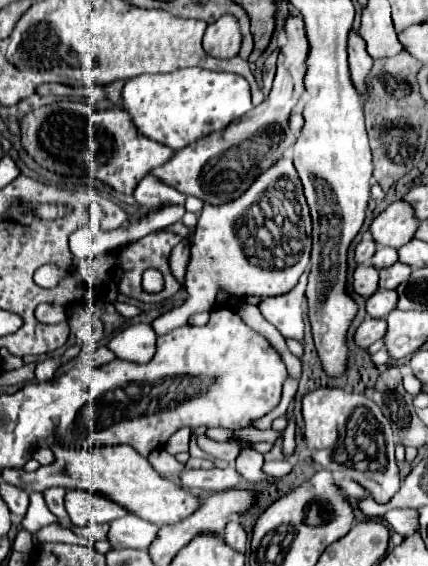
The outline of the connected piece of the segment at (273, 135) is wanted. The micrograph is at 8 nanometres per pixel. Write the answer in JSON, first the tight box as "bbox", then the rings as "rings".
{"bbox":[151,16,309,206],"rings":[[[301,16],[289,18],[285,22],[285,32],[289,42],[281,48],[277,74],[269,98],[239,120],[233,120],[225,130],[213,132],[203,140],[197,140],[195,144],[175,152],[175,160],[169,160],[167,164],[163,164],[163,168],[151,170],[153,176],[159,176],[163,182],[171,184],[187,196],[195,196],[207,204],[217,206],[239,198],[255,182],[255,178],[275,162],[269,152],[283,138],[283,126],[287,124],[291,110],[305,90],[305,60],[309,54],[305,24]]]}

